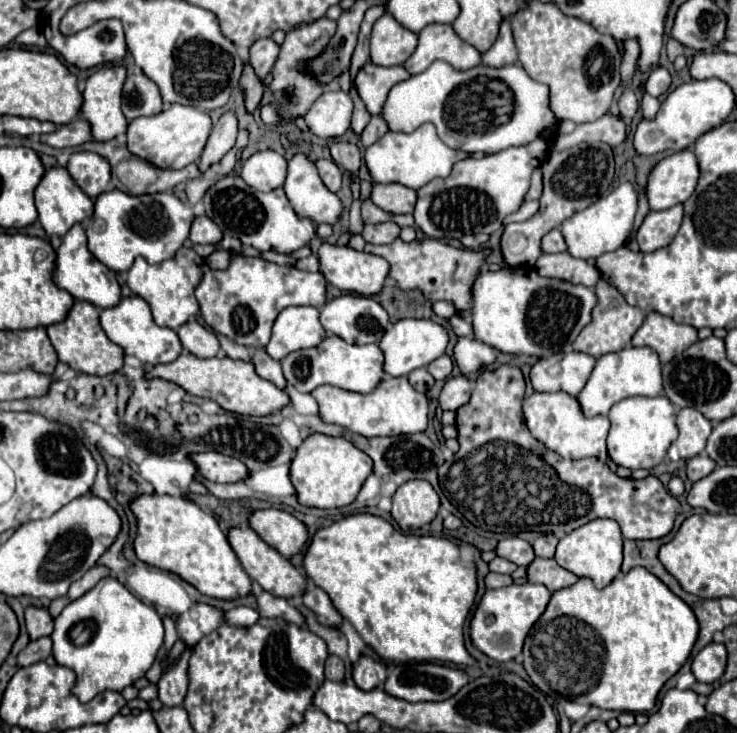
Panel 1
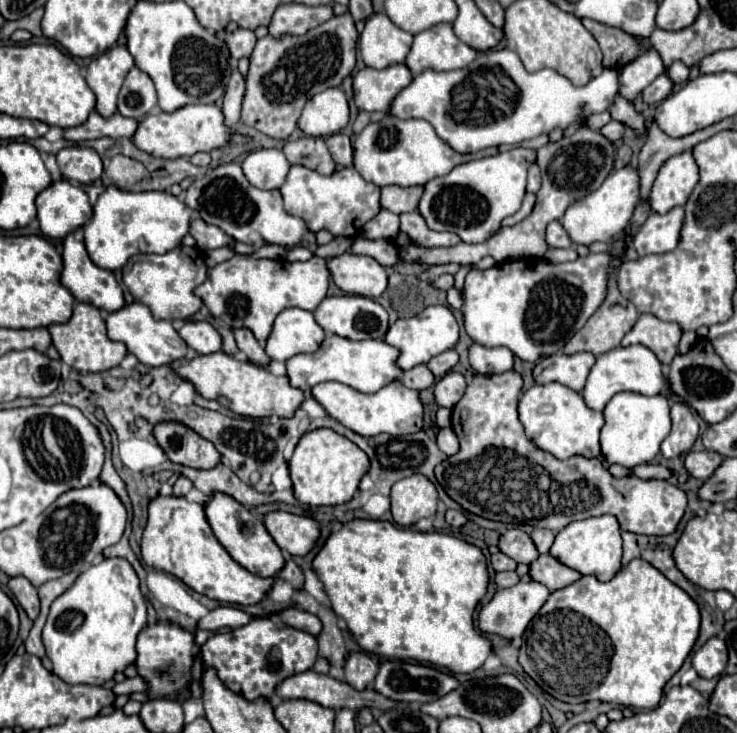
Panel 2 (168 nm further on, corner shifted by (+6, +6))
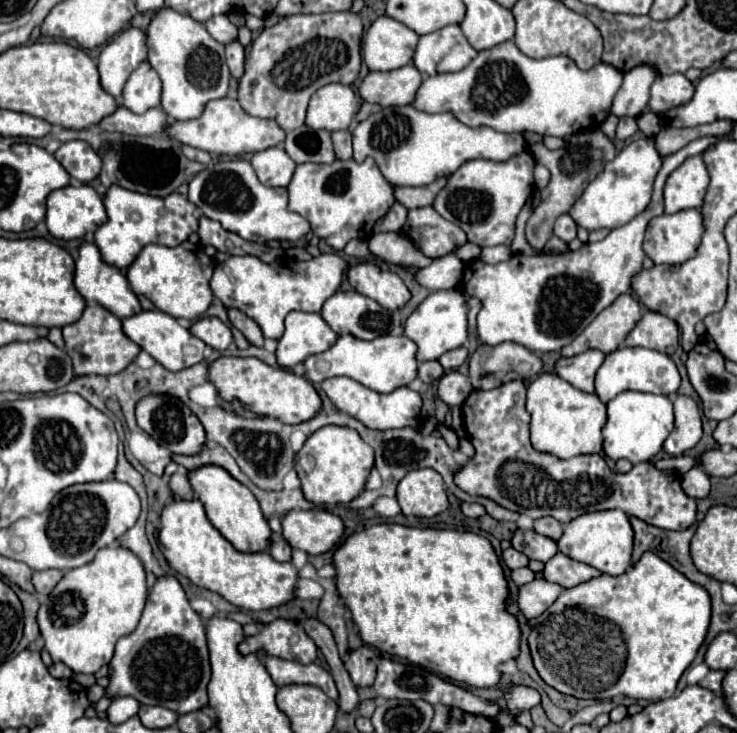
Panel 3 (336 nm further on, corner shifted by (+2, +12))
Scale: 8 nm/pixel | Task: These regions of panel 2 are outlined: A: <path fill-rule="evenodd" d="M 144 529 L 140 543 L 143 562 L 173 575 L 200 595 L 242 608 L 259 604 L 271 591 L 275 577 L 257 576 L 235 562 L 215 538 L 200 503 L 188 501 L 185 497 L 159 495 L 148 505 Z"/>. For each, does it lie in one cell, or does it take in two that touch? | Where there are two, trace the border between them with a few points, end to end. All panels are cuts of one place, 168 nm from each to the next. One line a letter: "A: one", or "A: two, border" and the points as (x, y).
A: one

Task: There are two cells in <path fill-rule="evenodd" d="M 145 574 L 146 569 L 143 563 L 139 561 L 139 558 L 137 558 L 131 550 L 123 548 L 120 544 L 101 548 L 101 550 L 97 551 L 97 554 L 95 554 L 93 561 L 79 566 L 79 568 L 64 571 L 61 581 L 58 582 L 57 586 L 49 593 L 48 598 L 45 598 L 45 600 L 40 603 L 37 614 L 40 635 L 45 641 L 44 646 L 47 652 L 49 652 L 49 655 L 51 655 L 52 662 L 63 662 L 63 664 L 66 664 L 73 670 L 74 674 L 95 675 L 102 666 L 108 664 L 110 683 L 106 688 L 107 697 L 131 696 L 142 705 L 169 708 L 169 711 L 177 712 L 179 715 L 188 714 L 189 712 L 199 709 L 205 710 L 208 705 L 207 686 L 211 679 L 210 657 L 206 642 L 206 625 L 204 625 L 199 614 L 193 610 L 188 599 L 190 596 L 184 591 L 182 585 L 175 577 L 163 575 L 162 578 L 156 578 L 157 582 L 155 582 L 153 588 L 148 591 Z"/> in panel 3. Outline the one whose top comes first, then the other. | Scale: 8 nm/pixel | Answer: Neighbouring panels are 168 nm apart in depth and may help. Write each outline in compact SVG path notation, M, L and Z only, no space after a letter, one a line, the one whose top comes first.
M120 544L101 548L93 561L64 571L57 586L40 603L37 623L52 662L63 662L74 674L91 675L110 664L117 641L138 626L146 604L146 569Z
M169 575L156 578L157 582L148 591L138 626L129 636L122 636L109 664L110 683L107 697L131 696L142 705L161 706L177 714L188 714L194 710L205 710L208 705L207 686L211 679L210 657L206 642L206 625L189 603L189 595L179 581Z

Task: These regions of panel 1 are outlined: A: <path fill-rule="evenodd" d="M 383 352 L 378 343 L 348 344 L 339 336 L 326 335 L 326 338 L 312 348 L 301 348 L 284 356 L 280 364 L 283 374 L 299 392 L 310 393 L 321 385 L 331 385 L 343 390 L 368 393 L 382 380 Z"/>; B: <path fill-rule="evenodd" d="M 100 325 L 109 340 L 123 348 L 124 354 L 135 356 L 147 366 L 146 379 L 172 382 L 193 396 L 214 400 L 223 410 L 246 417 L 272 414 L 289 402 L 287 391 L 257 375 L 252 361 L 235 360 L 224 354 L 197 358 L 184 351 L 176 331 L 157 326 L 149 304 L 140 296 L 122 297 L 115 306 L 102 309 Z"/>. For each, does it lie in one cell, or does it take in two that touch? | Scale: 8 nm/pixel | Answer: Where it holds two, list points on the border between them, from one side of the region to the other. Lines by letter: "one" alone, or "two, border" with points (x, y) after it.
A: one
B: two, border (183, 350), (171, 361), (157, 362), (147, 367)

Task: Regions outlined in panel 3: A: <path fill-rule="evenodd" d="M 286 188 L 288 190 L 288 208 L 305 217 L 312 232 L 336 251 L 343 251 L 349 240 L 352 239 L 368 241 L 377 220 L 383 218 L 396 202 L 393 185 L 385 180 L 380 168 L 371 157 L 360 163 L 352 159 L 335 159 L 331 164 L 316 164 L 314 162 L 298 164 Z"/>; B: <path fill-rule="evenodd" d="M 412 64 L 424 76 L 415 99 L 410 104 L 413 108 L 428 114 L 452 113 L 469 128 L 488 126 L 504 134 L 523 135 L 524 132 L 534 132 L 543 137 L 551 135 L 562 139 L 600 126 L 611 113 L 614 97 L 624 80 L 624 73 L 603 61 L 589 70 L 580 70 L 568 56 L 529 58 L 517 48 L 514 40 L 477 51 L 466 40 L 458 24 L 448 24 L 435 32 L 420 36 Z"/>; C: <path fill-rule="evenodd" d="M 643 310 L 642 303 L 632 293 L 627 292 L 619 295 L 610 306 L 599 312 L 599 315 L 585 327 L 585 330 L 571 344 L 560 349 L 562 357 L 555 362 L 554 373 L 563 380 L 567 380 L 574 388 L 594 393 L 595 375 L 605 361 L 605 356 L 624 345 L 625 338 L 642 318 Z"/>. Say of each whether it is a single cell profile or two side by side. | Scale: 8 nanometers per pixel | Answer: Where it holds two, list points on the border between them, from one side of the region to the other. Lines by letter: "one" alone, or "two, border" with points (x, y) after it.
A: one
B: two, border (478, 51), (474, 58), (456, 71), (445, 71), (424, 76)
C: two, border (605, 355), (599, 349), (590, 348), (574, 355), (562, 357)

